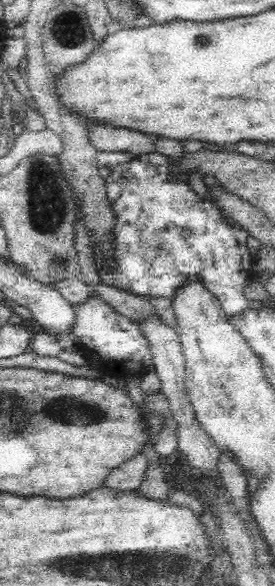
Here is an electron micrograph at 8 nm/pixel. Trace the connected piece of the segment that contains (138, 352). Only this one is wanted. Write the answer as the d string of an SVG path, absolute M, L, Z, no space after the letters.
M93 296L85 305L79 305L74 307L75 314L77 314L77 321L74 324L74 335L80 339L80 349L84 357L87 359L86 363L96 369L101 376L111 375L117 376L121 379L126 377L135 377L139 379L139 389L141 389L144 399L155 399L162 390L162 383L158 378L154 363L152 360L149 346L147 346L147 340L139 339L137 335L137 327L133 327L132 321L124 315L118 315L113 312L105 303L103 303L97 296Z

